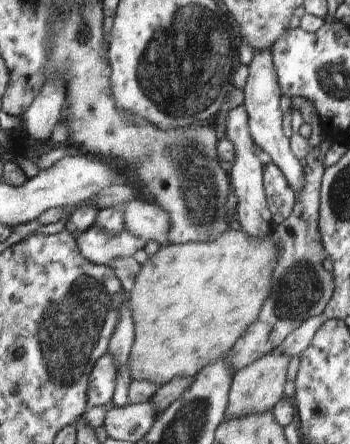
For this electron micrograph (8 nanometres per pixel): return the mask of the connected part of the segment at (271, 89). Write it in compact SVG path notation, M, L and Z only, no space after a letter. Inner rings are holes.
M269 47L254 51L254 56L248 65L248 77L244 86L244 103L248 114L248 129L254 144L263 150L263 157L273 161L288 185L294 190L295 196L302 189L304 183L304 167L290 149L290 140L283 134L281 125L282 115L279 100L282 92L278 83L278 76L272 61L272 52Z

